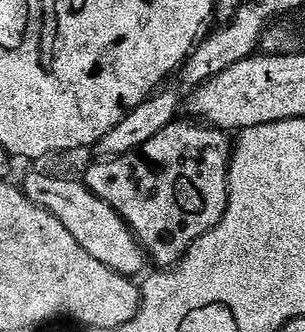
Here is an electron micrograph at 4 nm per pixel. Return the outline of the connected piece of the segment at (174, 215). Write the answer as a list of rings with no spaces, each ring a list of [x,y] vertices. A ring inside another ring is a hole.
[[[175,121],[168,129],[156,133],[152,141],[140,145],[132,153],[124,153],[115,159],[99,158],[86,171],[86,188],[100,197],[130,227],[143,251],[162,269],[173,268],[200,236],[208,233],[226,212],[228,197],[228,156],[232,150],[232,139],[227,132],[203,125],[198,121]]]

